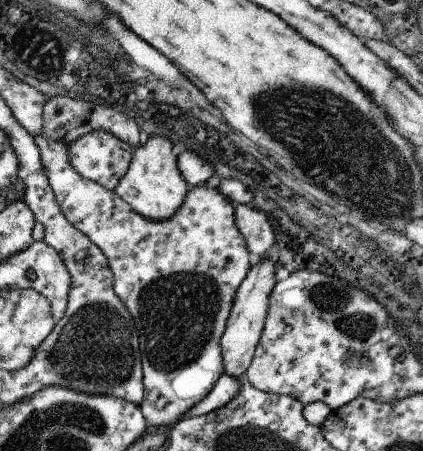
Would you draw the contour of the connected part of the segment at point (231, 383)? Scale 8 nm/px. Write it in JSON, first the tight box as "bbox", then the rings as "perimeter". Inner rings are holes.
{"bbox":[184,373,241,418],"perimeter":[[[223,373],[216,381],[214,388],[198,404],[195,404],[184,416],[184,418],[202,416],[215,410],[222,409],[241,392],[241,382],[239,377],[232,377],[228,373]]]}

